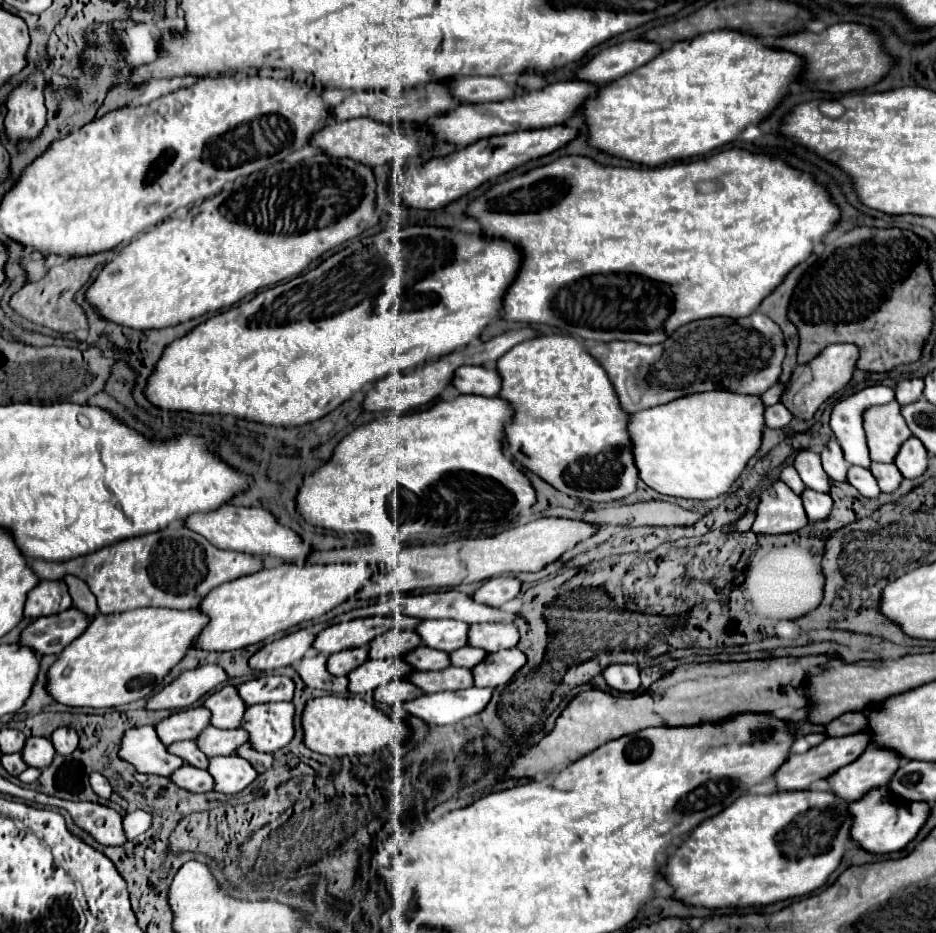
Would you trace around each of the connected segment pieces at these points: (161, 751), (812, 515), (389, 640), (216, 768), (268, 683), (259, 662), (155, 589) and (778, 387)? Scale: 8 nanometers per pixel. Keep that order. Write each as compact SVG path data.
M139 726L125 732L119 756L133 764L139 772L171 776L177 768L183 766L183 760L167 750L159 740L153 726Z
M805 490L801 494L803 498L803 506L805 506L805 512L807 512L807 518L809 522L819 522L819 520L827 520L831 516L831 508L833 508L833 500L829 494L821 494L821 492L815 492L815 490Z
M393 628L383 636L377 636L369 644L371 658L391 658L391 656L405 656L407 652L421 646L421 638L415 630L401 630Z
M237 754L211 758L207 770L215 778L215 790L223 794L241 792L257 778L257 770Z
M259 676L255 680L239 684L237 690L247 706L261 702L281 702L293 700L295 682L289 676Z
M315 624L315 626L301 628L293 634L287 634L279 640L265 644L257 654L251 656L249 666L257 668L257 670L273 670L273 668L293 666L293 664L301 662L303 654L307 654L313 648L317 632L323 628L325 628L325 624Z
M183 522L169 524L165 530L121 540L99 552L79 556L69 562L31 560L31 568L41 580L61 580L65 574L75 574L85 580L97 598L101 614L127 612L143 606L163 606L187 610L195 608L213 588L241 576L259 572L265 566L263 558L233 550L221 550L209 544L197 532L191 532Z
M777 382L769 392L765 392L765 394L761 395L761 399L763 400L763 404L765 406L771 406L771 404L777 404L779 400L781 400L781 394L785 392L785 384L781 384L781 382Z

